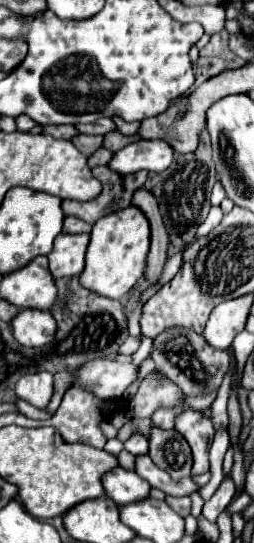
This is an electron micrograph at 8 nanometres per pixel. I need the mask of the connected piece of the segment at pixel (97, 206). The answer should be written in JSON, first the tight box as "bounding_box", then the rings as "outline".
{"bounding_box":[63,167,147,225],"outline":[[[95,167],[93,175],[103,183],[103,193],[97,199],[87,203],[63,201],[65,215],[75,215],[91,225],[99,217],[105,217],[107,213],[113,213],[131,205],[131,197],[135,189],[141,189],[147,181],[147,171],[123,175],[123,173],[115,173],[109,167]]]}

